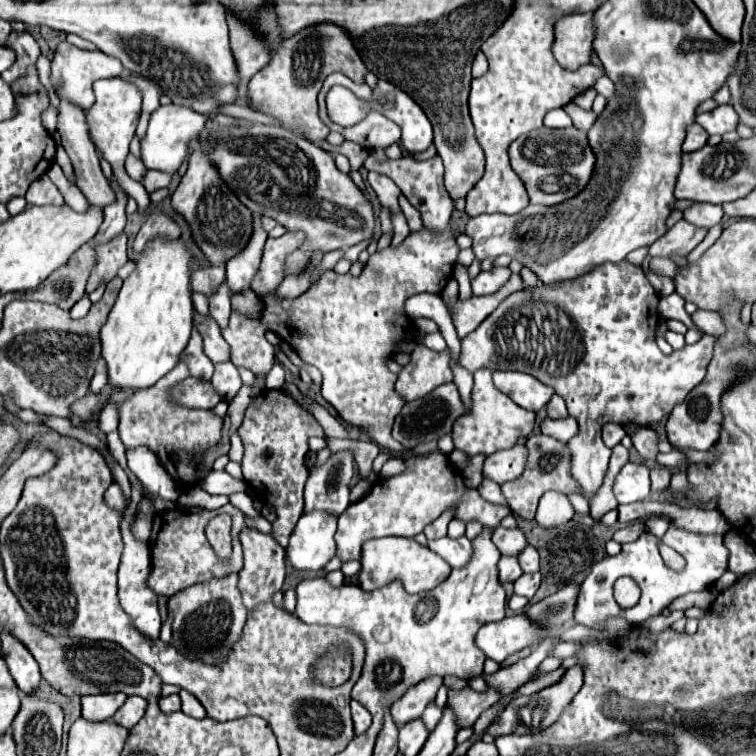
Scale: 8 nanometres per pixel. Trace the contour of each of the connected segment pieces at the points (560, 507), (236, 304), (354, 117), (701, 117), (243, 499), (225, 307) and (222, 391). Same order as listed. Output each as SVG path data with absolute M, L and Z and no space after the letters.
M548 492L540 498L538 512L536 512L536 522L542 526L558 526L568 520L572 520L574 508L568 502L568 498L560 492Z
M242 292L242 294L234 294L231 296L232 311L250 318L250 320L256 320L262 312L262 304L260 300L256 298L254 292Z
M333 86L326 96L328 115L340 126L352 126L364 118L366 102L359 100L351 91L342 86Z
M724 104L724 106L718 106L718 108L712 110L712 112L698 114L698 116L696 116L696 122L698 122L708 134L720 134L720 136L724 136L726 132L736 130L740 118L738 118L736 110L734 110L730 104Z
M236 492L236 494L230 494L230 502L232 502L236 508L244 510L244 514L248 514L248 516L252 516L252 518L262 516L262 514L254 508L254 502L252 502L252 498L250 498L246 492Z
M226 282L218 288L218 292L212 298L208 298L208 302L210 302L210 316L218 322L220 328L224 328L230 316L230 296L228 296Z
M224 362L218 364L214 368L214 376L212 376L212 386L216 390L216 394L224 400L224 402L232 402L236 392L242 386L242 380L238 376L238 370L232 362Z

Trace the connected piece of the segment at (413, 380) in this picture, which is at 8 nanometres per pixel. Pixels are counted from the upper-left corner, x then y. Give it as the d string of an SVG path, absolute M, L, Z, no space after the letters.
M424 350L410 354L410 362L402 366L396 380L396 392L408 402L428 396L440 384L452 382L450 350L438 354L426 354Z

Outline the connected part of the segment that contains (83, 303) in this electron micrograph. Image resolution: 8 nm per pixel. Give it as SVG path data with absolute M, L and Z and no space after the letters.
M88 296L80 298L80 300L78 300L78 302L72 306L72 310L70 310L72 318L84 318L84 316L88 314L90 306L92 306L92 302L90 302L90 298L88 298Z

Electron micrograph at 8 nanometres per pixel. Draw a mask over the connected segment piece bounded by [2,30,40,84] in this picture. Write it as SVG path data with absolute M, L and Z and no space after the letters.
M14 30L10 34L6 46L10 46L10 48L16 50L16 62L14 62L14 66L2 72L4 82L12 84L12 82L16 82L18 78L22 78L26 74L28 66L36 64L38 56L40 56L40 46L38 46L38 42L28 32L14 32Z

